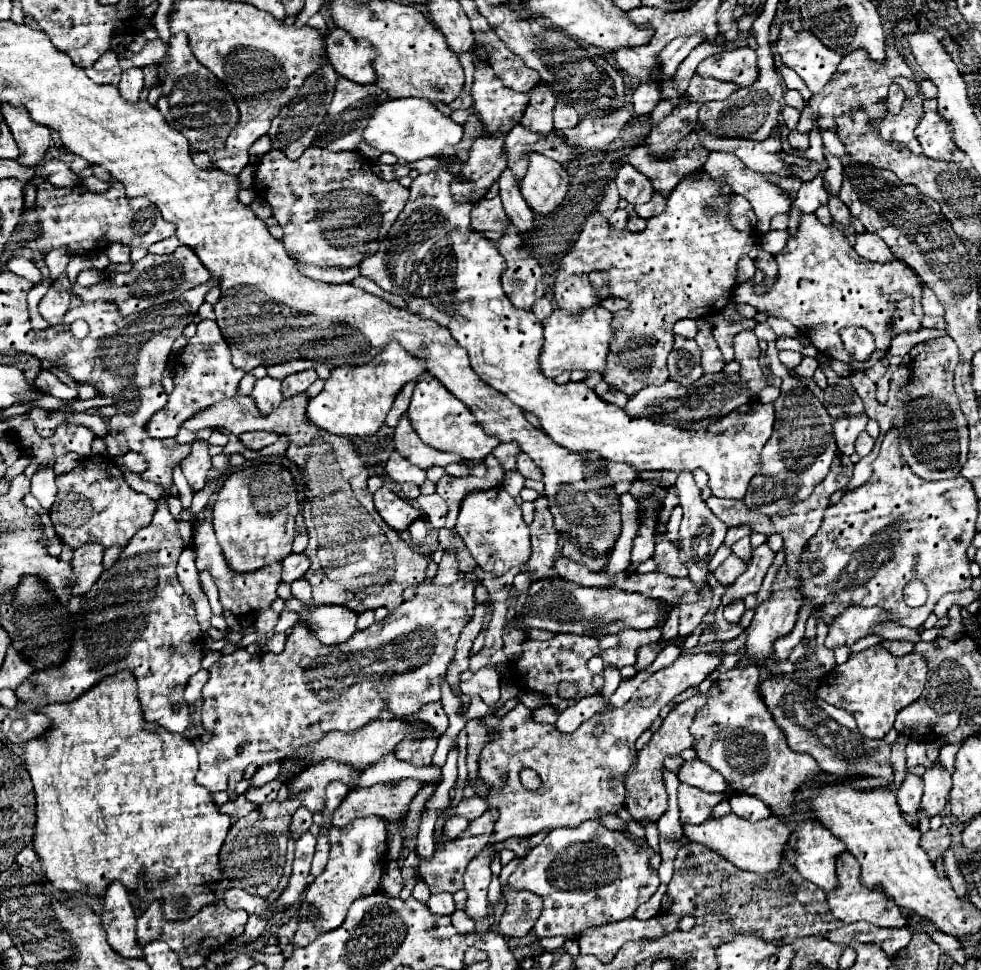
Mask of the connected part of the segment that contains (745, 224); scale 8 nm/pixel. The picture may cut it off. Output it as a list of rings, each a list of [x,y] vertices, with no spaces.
[[[740,195],[730,197],[730,223],[740,231],[750,231],[756,227],[756,215],[750,203]]]

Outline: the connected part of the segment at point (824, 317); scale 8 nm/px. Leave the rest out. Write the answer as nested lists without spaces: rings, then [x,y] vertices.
[[[802,215],[798,233],[796,237],[790,237],[786,247],[776,255],[778,263],[778,281],[766,295],[756,295],[748,283],[736,287],[732,291],[734,303],[750,303],[758,311],[766,311],[772,317],[782,317],[788,319],[790,323],[816,323],[810,325],[808,329],[808,339],[812,345],[834,359],[842,359],[842,339],[840,339],[840,329],[849,326],[859,326],[867,329],[874,337],[880,337],[880,333],[888,333],[888,327],[896,327],[896,333],[908,331],[910,327],[918,325],[922,319],[922,287],[918,281],[918,275],[906,267],[902,261],[892,261],[892,263],[872,263],[866,259],[860,259],[856,255],[848,255],[848,239],[846,235],[840,233],[840,229],[826,227],[822,225],[816,215]]]

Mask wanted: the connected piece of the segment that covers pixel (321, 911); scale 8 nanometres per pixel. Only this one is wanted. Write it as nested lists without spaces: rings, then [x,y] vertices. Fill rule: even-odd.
[[[362,817],[354,819],[352,825],[346,825],[344,829],[332,827],[328,831],[328,843],[330,843],[330,854],[328,867],[322,875],[314,879],[314,883],[306,889],[302,901],[300,901],[300,923],[298,931],[294,935],[294,945],[308,945],[324,931],[336,929],[346,913],[348,907],[366,895],[372,895],[378,891],[380,875],[386,863],[386,829],[384,829],[384,817]],[[312,915],[324,915],[318,925],[310,923],[308,917]]]

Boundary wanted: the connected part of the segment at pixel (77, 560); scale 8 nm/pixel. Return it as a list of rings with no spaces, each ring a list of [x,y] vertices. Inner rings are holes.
[[[86,543],[74,551],[70,561],[72,571],[76,573],[76,581],[72,581],[72,595],[84,595],[102,573],[102,555],[104,547],[98,543]]]

